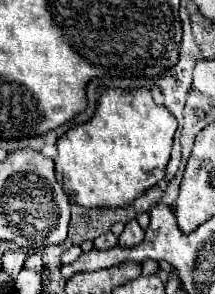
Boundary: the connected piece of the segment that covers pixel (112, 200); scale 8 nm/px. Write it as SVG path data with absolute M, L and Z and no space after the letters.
M140 88L134 94L106 90L100 94L92 120L68 130L58 140L56 180L78 206L124 208L164 180L176 126L176 118L154 102L150 90Z

